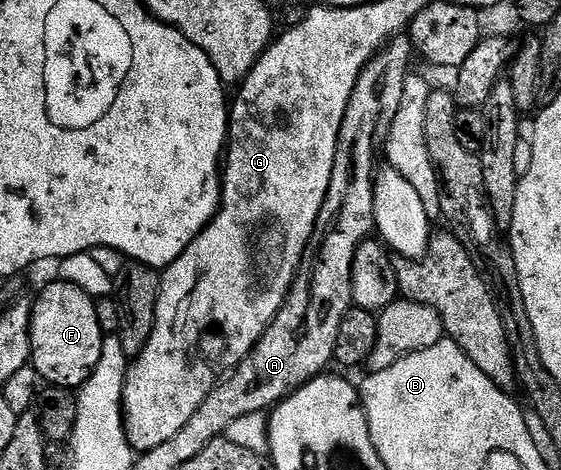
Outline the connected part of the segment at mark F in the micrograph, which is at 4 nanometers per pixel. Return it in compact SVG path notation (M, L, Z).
M63 281L50 283L38 295L38 300L33 300L30 313L30 363L35 375L43 384L52 387L81 388L96 369L100 361L101 347L104 334L100 323L97 321L96 299L80 289L75 284Z

